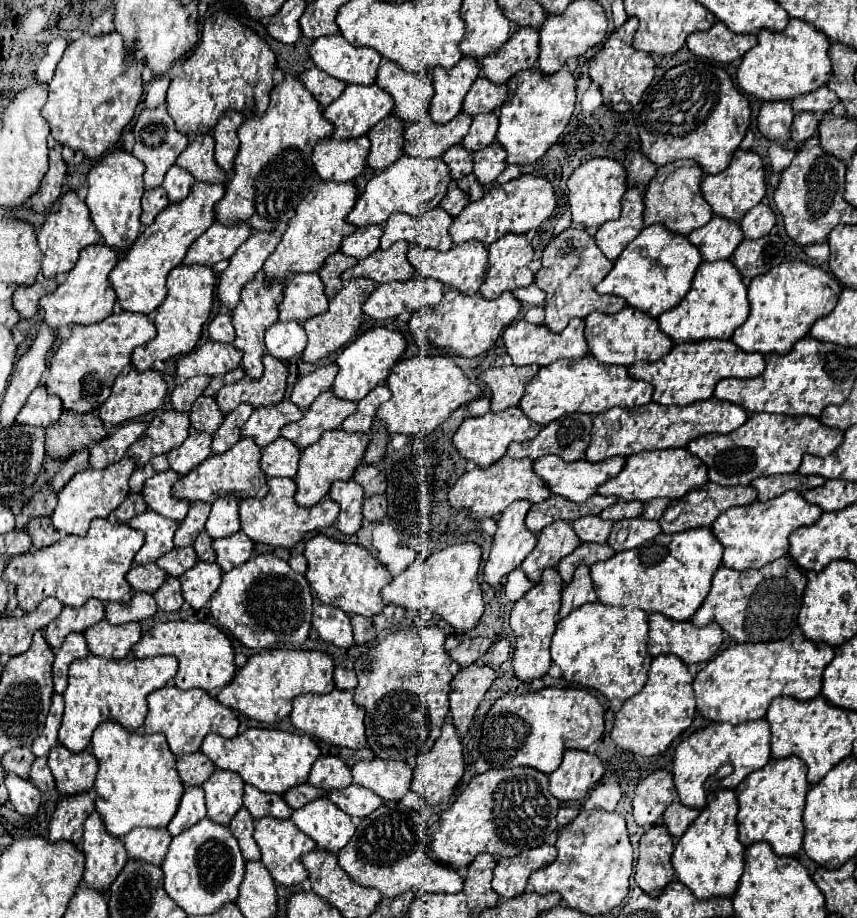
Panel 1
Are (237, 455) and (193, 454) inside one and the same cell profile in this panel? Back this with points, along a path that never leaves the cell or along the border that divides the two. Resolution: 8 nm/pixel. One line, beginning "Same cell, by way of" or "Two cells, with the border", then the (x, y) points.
Two cells, with the border (179, 477), (196, 469), (196, 466), (199, 466), (211, 455)

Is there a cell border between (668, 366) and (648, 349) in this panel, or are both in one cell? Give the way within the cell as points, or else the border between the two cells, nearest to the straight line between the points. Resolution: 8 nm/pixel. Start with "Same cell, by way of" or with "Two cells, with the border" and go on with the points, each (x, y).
Two cells, with the border (627, 367), (631, 366), (632, 364), (635, 364), (636, 362), (656, 362), (656, 360), (661, 360), (673, 348), (673, 343)

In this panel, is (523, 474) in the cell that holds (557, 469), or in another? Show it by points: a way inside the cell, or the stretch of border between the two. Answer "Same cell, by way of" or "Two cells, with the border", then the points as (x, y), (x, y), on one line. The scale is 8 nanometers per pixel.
Two cells, with the border (533, 461), (533, 469), (536, 473), (536, 476), (538, 476), (538, 478), (541, 478), (546, 483), (547, 489), (551, 492), (551, 495)

